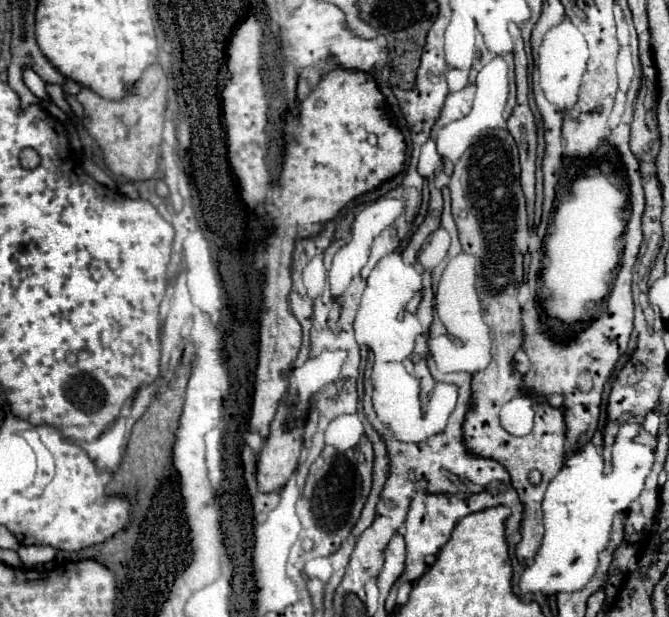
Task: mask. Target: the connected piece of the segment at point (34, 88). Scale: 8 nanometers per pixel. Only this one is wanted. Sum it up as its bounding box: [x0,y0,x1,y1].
[23,66,51,100]

